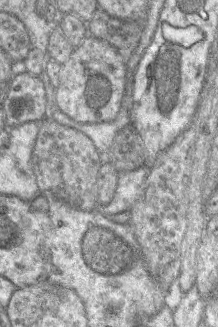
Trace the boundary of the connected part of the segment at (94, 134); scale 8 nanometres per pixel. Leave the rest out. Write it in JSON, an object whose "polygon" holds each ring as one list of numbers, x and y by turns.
{"polygon":[[127,90,117,116,108,122,78,123,59,109,54,110,50,118,85,134,91,139,97,151,102,153,110,147,117,132,131,123,131,92]]}

